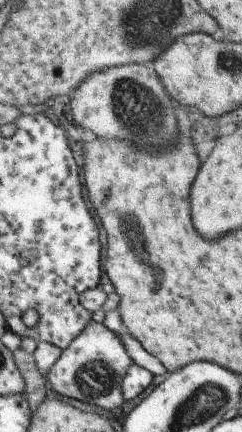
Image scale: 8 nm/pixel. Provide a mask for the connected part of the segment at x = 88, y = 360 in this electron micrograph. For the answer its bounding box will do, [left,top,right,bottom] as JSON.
[49,320,135,409]

